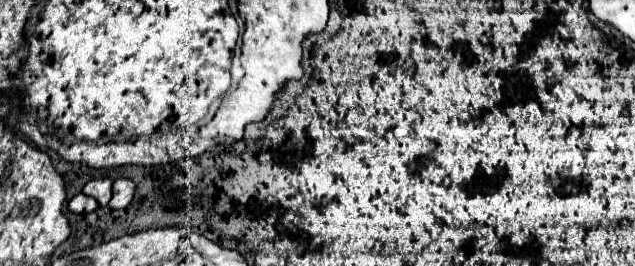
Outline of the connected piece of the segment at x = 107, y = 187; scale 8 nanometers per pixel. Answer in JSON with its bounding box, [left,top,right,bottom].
[83,177,113,207]

